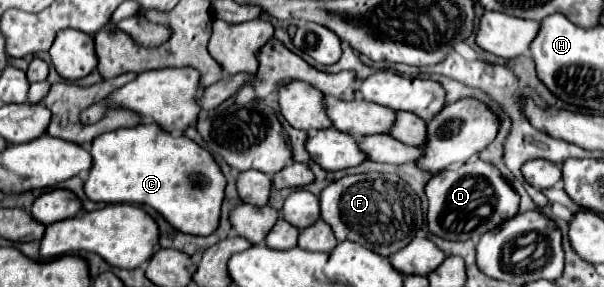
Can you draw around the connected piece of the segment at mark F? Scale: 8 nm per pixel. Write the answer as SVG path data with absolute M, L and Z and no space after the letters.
M355 174L331 182L321 192L321 218L333 228L339 242L357 242L381 256L391 256L405 248L423 226L421 198L397 174Z

